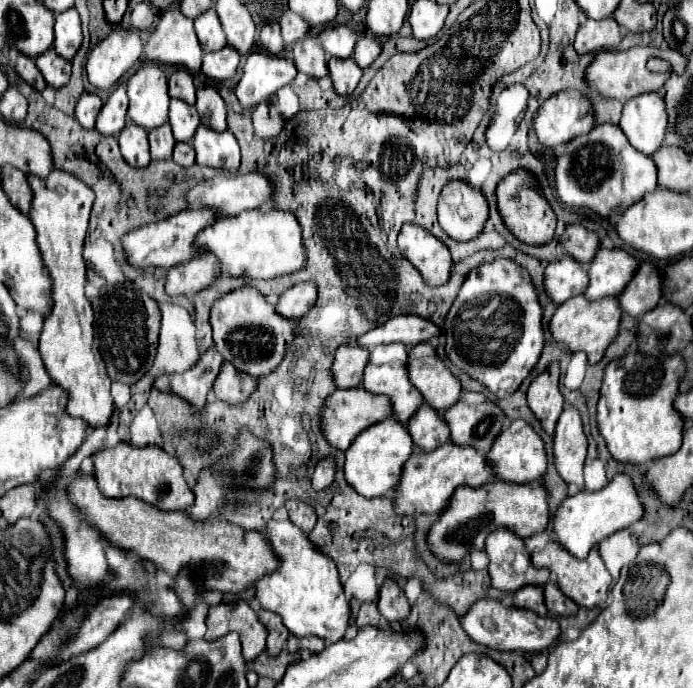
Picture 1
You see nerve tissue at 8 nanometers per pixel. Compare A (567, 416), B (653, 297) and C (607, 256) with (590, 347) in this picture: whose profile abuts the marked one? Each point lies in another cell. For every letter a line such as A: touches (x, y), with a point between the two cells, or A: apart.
A: apart
B: touches (620, 304)
C: touches (599, 298)

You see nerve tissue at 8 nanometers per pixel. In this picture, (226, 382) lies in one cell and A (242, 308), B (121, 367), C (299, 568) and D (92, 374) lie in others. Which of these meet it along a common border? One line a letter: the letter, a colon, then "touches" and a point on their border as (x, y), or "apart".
A: touches (240, 370)
B: apart
C: apart
D: apart

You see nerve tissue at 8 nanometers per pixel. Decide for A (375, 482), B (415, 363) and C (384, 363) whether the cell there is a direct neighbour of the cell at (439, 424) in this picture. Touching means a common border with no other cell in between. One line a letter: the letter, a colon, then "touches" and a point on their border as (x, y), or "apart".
A: touches (411, 436)
B: touches (434, 408)
C: touches (414, 412)

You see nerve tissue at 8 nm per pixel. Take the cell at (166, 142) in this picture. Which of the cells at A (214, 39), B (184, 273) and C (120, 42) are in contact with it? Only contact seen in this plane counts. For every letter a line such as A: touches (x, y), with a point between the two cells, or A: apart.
A: apart
B: apart
C: apart

